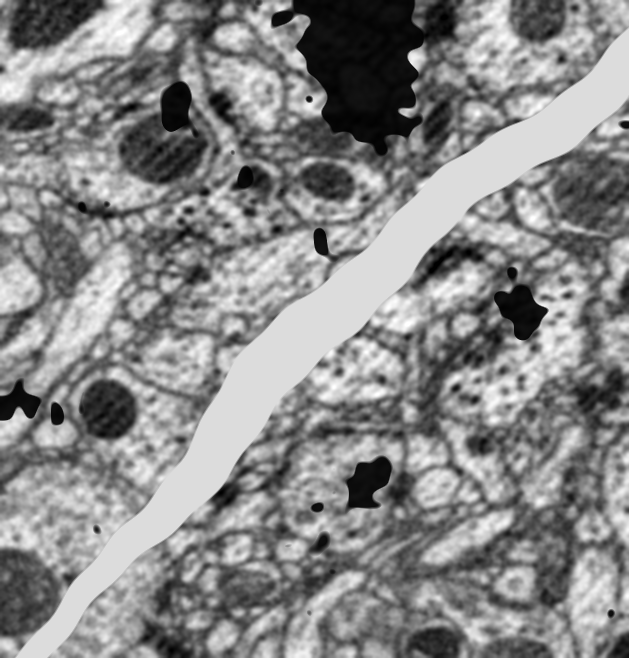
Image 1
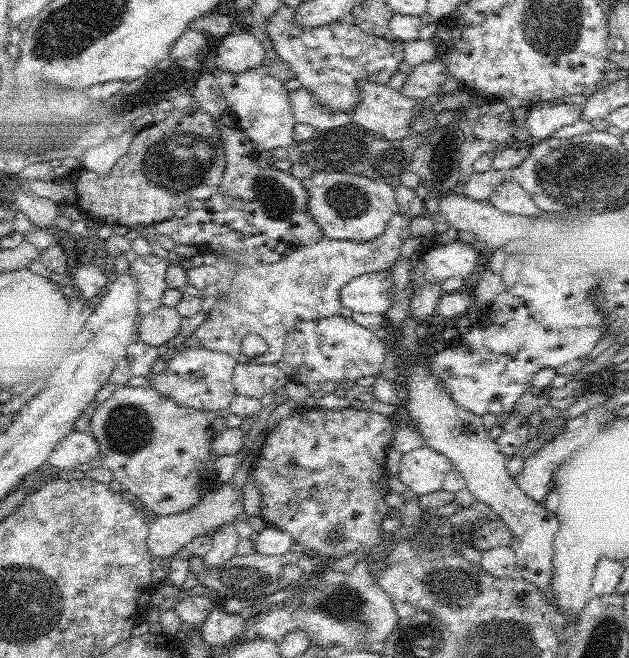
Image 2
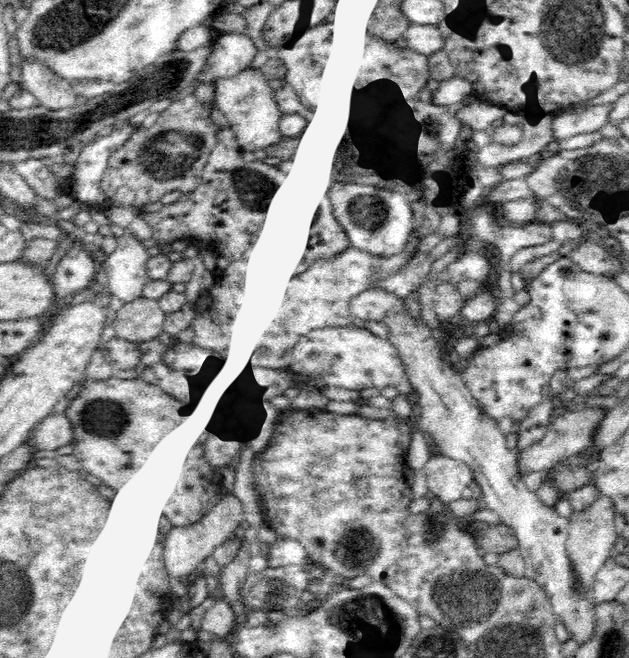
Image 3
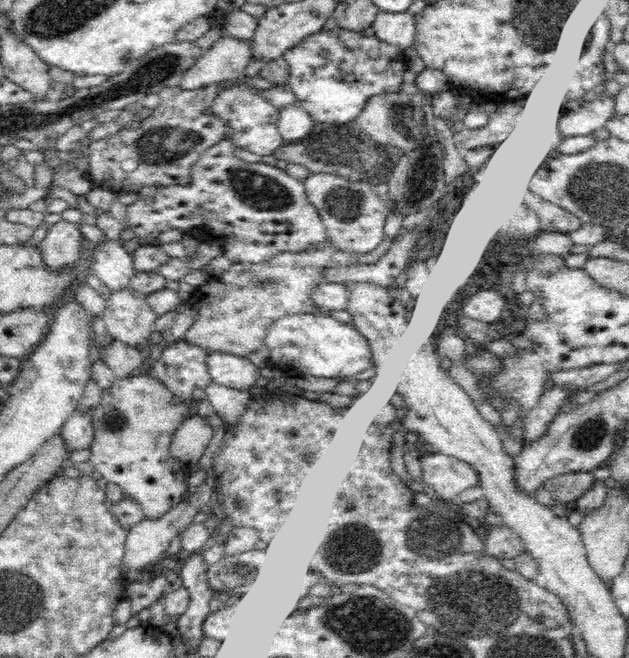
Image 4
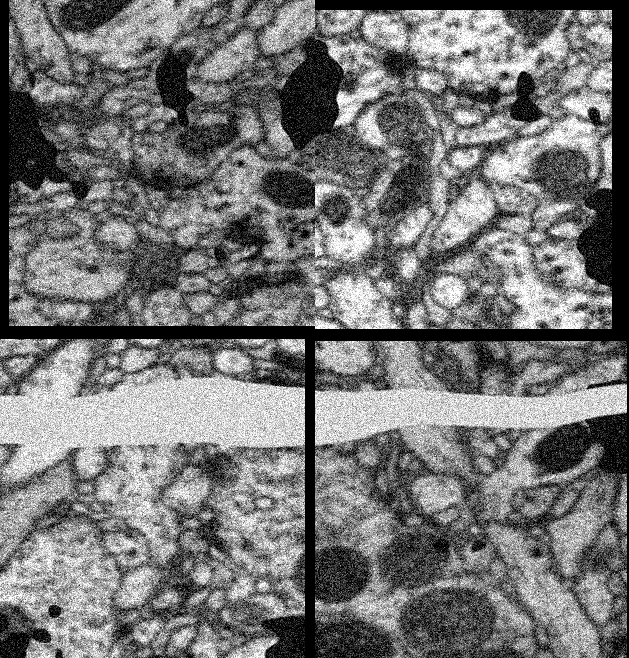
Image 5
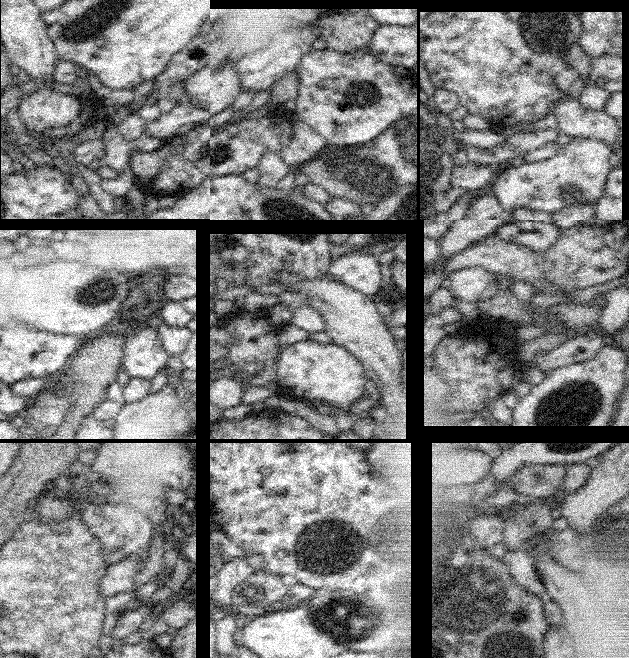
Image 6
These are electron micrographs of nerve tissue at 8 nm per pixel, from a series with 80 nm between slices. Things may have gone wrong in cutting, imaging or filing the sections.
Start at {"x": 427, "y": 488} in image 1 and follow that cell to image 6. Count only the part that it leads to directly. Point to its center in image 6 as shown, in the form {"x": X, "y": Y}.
{"x": 459, "y": 467}

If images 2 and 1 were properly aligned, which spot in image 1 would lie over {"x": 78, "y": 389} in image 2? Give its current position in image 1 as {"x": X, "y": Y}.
{"x": 58, "y": 369}

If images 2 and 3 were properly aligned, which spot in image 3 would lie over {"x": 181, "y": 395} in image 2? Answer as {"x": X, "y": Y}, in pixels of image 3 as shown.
{"x": 169, "y": 390}

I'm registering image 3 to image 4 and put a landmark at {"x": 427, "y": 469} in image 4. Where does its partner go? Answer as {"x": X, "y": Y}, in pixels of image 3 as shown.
{"x": 433, "y": 471}

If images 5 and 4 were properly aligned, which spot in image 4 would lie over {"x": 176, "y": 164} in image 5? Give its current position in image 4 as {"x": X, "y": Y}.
{"x": 141, "y": 163}

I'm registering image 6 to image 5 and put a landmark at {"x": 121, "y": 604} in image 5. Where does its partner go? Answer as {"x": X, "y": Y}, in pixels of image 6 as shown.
{"x": 116, "y": 584}

